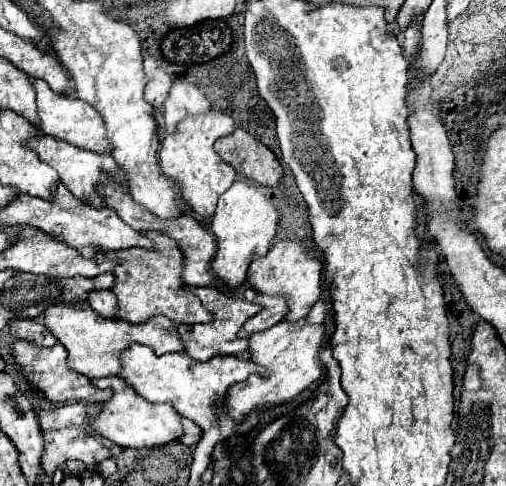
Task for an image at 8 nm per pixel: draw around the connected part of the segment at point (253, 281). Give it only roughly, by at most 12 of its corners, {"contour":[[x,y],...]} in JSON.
{"contour":[[278,241],[248,269],[256,293],[304,319],[322,293],[322,263]]}

